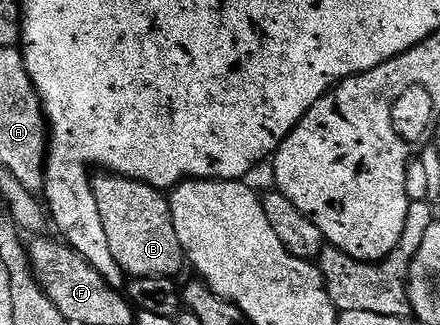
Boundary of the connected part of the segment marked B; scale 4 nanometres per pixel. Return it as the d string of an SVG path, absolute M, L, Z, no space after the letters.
M121 173L95 174L92 186L94 204L100 209L100 225L104 225L104 237L114 258L114 267L137 279L177 276L177 271L184 267L184 256L180 237L176 237L169 198L149 182Z

